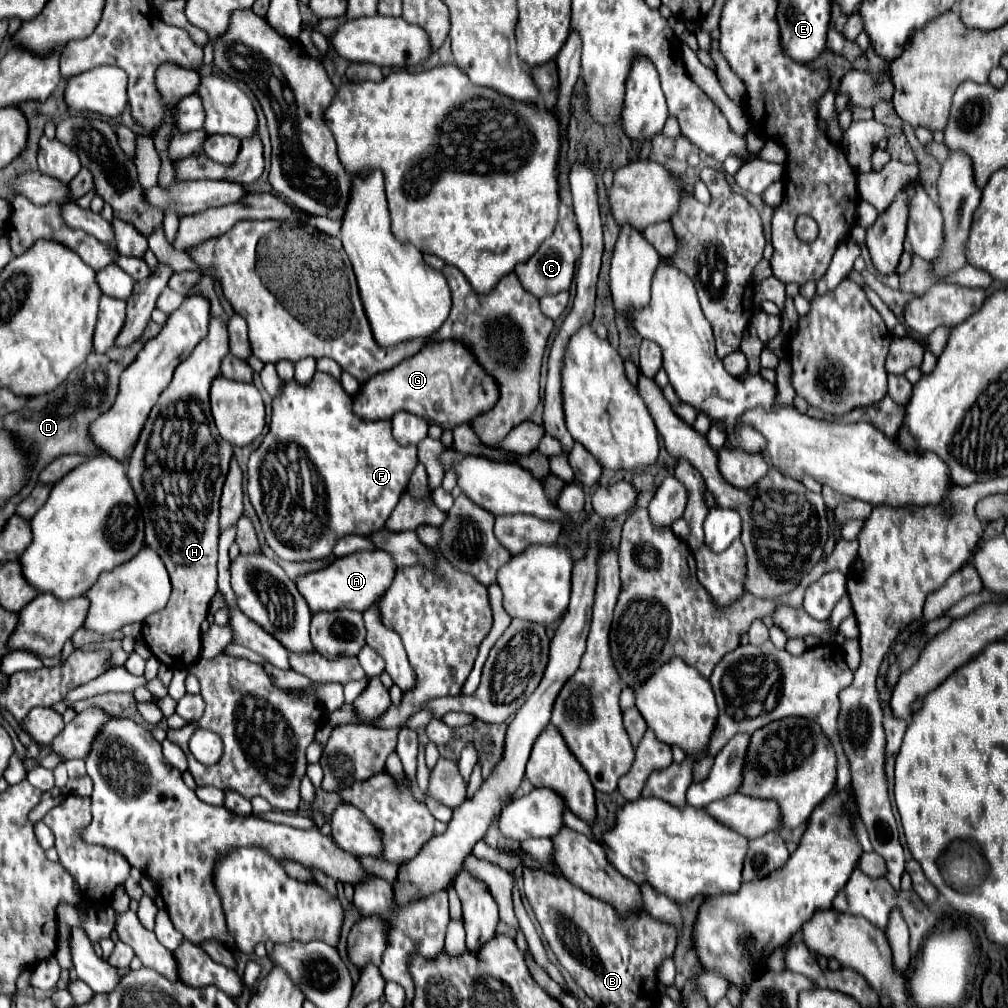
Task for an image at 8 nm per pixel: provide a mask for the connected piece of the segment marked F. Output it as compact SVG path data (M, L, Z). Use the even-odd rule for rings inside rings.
M315 372L313 380L307 382L307 384L299 384L295 378L289 380L289 382L281 382L281 394L277 398L273 398L273 412L271 412L271 424L269 424L269 432L265 434L261 446L251 454L249 458L249 472L247 472L247 494L251 498L251 504L261 520L261 526L263 526L263 532L265 532L265 538L267 538L267 544L271 546L271 550L283 558L283 560L313 560L313 558L325 558L331 554L335 542L347 534L371 534L375 530L381 530L385 526L385 520L389 518L389 514L393 512L393 508L397 506L397 502L401 500L401 496L405 494L405 488L407 488L407 482L409 482L409 476L413 474L417 466L417 446L405 446L401 448L395 438L391 436L391 422L389 420L377 420L377 422L367 422L367 420L361 420L357 418L353 412L351 412L351 396L343 390L341 382L335 382L335 378L331 378L331 374L319 374ZM289 444L295 444L297 446L297 462L289 462L287 460L287 466L281 466L281 468L273 468L269 466L269 456L287 456L285 454L285 448Z

